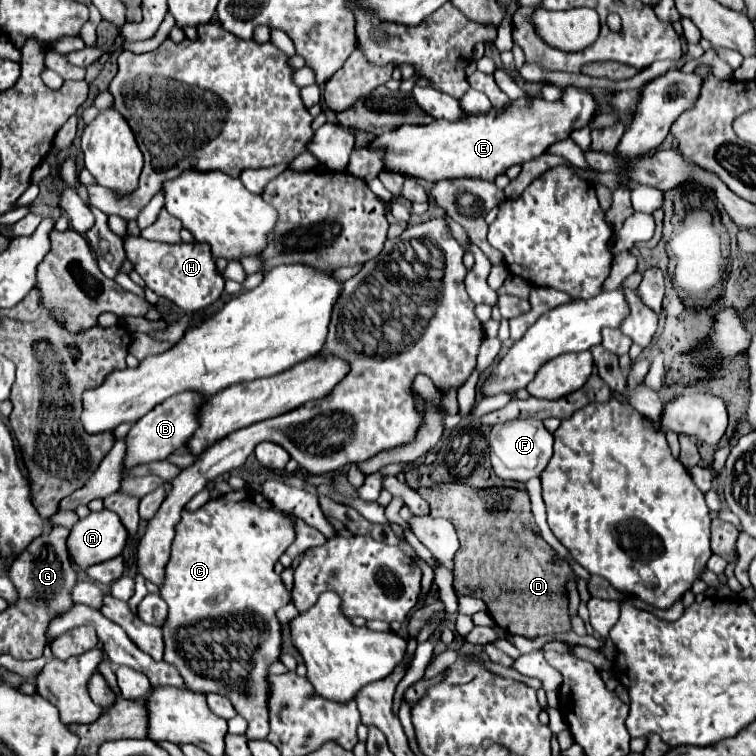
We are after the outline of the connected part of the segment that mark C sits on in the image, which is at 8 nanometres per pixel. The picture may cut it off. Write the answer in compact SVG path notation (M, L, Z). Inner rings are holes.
M249 488L229 492L217 500L209 500L195 512L183 512L177 526L177 536L173 540L171 558L165 566L165 582L159 590L163 600L169 604L167 620L161 626L165 640L163 660L179 670L187 690L199 694L215 692L229 698L237 714L249 722L245 732L249 740L263 740L269 734L267 670L273 662L279 662L283 654L277 610L291 600L281 576L273 572L273 564L293 544L293 540L295 518L289 512L275 508L261 492Z

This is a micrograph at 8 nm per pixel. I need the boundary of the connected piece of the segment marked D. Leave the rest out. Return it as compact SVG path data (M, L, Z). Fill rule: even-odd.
M439 484L435 488L421 488L419 494L429 502L431 516L449 520L459 534L461 548L455 554L455 582L453 582L457 594L473 594L477 598L487 600L487 612L501 630L509 630L511 634L519 634L529 640L571 630L565 584L569 578L575 578L575 574L565 560L553 558L555 550L543 538L537 538L533 534L529 526L531 502L525 490L515 488L475 490L463 484Z

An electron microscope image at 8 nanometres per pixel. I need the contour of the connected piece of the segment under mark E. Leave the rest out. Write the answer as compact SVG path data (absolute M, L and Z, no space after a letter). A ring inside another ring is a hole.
M567 86L563 88L563 94L557 102L547 102L545 98L517 98L505 104L503 108L493 106L489 112L477 112L467 114L467 118L461 118L457 122L447 120L435 120L427 126L411 126L405 124L393 132L387 132L371 142L375 148L385 148L385 168L387 170L399 170L399 174L409 174L415 178L423 178L427 182L439 182L449 178L483 178L487 182L493 182L497 174L503 174L513 164L525 164L537 156L541 156L551 144L569 138L573 130L581 130L589 126L589 122L599 114L599 102L595 96L583 88Z

